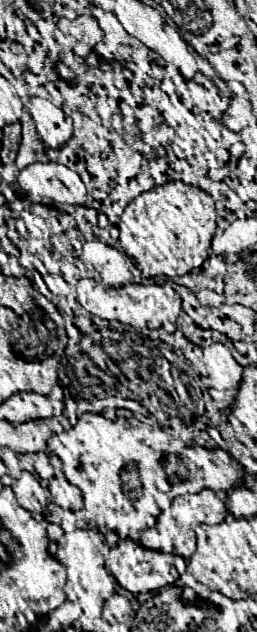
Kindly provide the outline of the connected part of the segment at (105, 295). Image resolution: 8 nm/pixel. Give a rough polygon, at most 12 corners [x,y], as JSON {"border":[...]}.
{"border":[[75,284],[87,314],[161,328],[183,312],[169,286]]}

